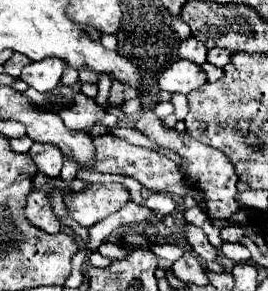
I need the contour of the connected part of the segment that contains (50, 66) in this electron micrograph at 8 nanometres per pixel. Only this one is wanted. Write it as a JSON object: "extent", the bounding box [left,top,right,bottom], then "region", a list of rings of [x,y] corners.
{"extent":[19,58,65,92],"region":[[[49,58],[49,60],[31,62],[29,66],[23,68],[19,78],[39,92],[49,92],[59,84],[63,70],[65,70],[65,64],[61,64],[61,60]]]}

